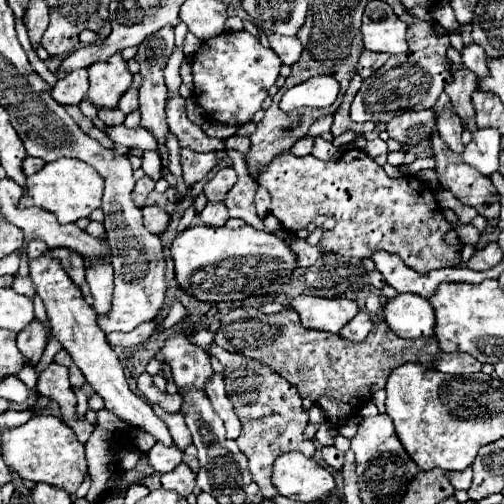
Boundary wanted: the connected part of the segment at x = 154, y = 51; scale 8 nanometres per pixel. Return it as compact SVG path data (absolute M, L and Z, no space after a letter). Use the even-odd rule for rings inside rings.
M167 25L163 29L159 29L157 33L149 35L143 39L143 43L137 47L137 55L135 61L139 63L139 75L141 75L141 87L139 87L139 111L141 111L141 125L147 131L153 131L153 135L157 135L157 141L161 143L161 147L165 147L165 133L167 123L165 123L165 103L167 103L167 87L163 81L163 69L171 57L171 53L175 51L175 43L173 43L173 27Z

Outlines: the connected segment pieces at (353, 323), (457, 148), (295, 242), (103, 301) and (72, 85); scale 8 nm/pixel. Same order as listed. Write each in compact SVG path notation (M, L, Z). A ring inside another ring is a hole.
M357 313L339 333L345 337L345 339L349 339L349 341L363 341L363 339L367 339L367 335L371 333L371 329L373 329L373 321L369 319L369 315L367 313Z
M435 111L437 115L437 131L439 131L439 137L447 143L447 147L455 153L461 153L463 151L463 143L461 143L461 133L463 133L463 127L461 127L461 119L457 119L457 115L453 111Z
M291 237L291 239L287 239L287 243L289 243L291 251L297 255L297 259L299 259L297 265L299 267L311 267L311 265L317 263L319 257L325 255L325 251L323 251L323 247L319 243L309 245L305 239L299 239L299 237Z
M91 263L85 271L87 283L91 287L93 299L95 299L95 313L107 315L111 311L111 299L113 299L113 267L111 263Z
M77 69L65 73L57 79L55 87L51 89L53 99L61 105L77 105L87 95L87 69Z

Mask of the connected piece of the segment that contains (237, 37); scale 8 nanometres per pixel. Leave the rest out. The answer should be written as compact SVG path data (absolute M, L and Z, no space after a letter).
M225 31L223 35L203 41L195 53L192 63L193 95L213 121L239 127L253 119L261 109L269 89L279 77L279 67L281 59L277 53L265 49L253 35L247 31Z

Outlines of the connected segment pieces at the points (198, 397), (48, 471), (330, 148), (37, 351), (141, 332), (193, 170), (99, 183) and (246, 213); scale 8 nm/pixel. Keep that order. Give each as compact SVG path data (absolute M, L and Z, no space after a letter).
M183 391L183 413L185 423L193 435L193 443L199 449L199 473L197 473L197 485L201 491L211 493L213 497L231 497L235 495L235 489L249 485L251 473L247 467L247 457L237 447L237 441L225 437L225 427L215 409L211 407L207 395L203 391Z
M35 415L25 425L5 429L1 433L1 457L21 479L49 483L69 491L71 495L77 491L87 473L83 443L77 443L73 429L67 427L61 417L53 415Z
M315 137L315 143L313 143L313 157L319 157L323 161L329 161L329 159L337 159L339 157L339 149L335 145L331 145L329 141L325 141L323 137Z
M33 319L25 327L25 331L17 335L17 347L25 355L25 363L35 365L41 359L43 349L47 345L47 335L49 335L49 329L39 319Z
M149 321L149 323L141 323L141 327L135 327L129 333L109 333L107 341L121 347L137 347L145 343L153 333L155 333L155 321Z
M181 149L181 165L183 165L183 179L187 187L193 187L217 165L217 151L197 153L197 151Z
M61 157L57 161L47 163L41 171L27 177L25 195L21 199L21 207L41 207L57 215L59 223L75 223L81 217L89 217L91 211L101 207L103 195L103 179L93 167L81 163L79 159Z
M229 151L227 155L233 159L233 169L237 171L237 183L225 195L223 205L227 207L231 217L239 217L239 219L243 219L245 223L249 223L253 227L263 229L263 221L253 211L255 209L253 197L255 197L255 191L257 191L259 185L247 171L247 159L245 159L243 153L237 153L237 151Z

